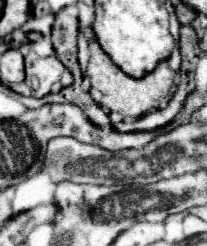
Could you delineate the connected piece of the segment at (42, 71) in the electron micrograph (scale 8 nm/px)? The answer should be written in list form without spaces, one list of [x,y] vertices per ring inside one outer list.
[[[29,53],[25,57],[25,73],[27,83],[31,85],[33,97],[45,97],[51,93],[53,83],[61,79],[63,63],[57,57],[39,57],[35,53]]]

